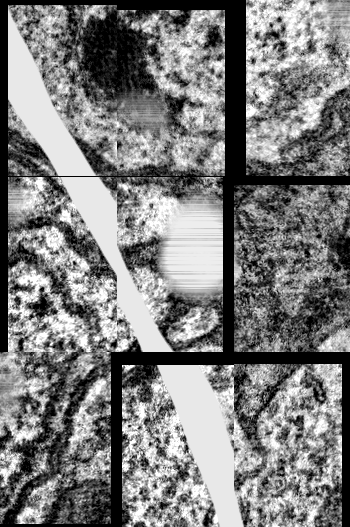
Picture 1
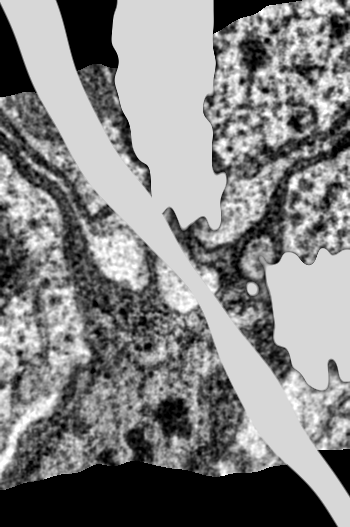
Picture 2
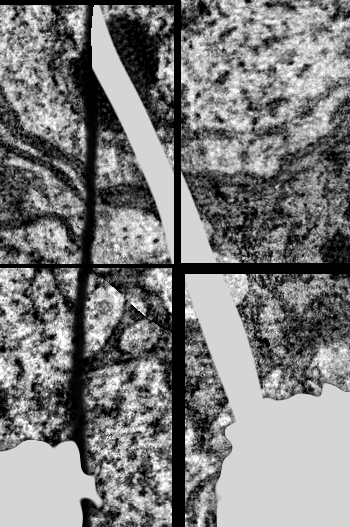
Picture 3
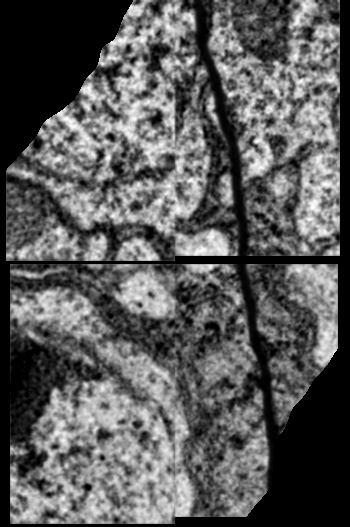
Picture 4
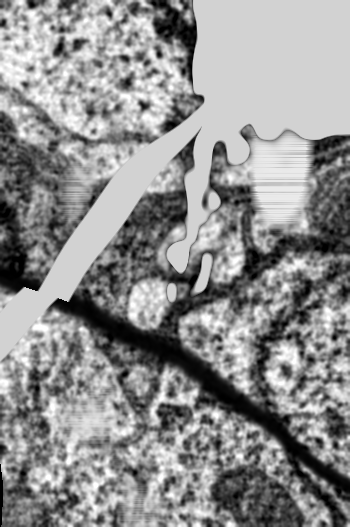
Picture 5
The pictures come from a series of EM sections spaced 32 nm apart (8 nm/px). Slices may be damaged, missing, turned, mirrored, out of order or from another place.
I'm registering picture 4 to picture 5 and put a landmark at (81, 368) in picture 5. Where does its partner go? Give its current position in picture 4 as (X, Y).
(321, 232)

